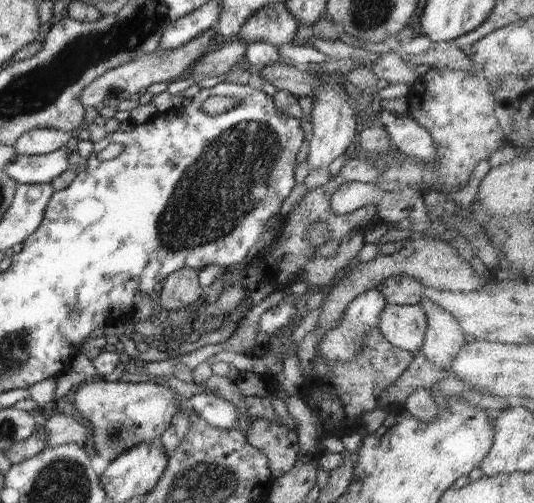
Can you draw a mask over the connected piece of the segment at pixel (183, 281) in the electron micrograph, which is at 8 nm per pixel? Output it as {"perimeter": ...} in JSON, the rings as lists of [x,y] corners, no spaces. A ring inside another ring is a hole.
{"perimeter":[[[185,267],[171,273],[163,281],[159,306],[171,310],[198,303],[202,295],[198,272],[197,269]]]}

